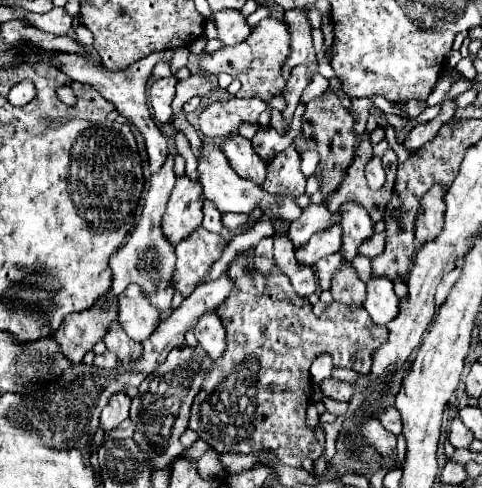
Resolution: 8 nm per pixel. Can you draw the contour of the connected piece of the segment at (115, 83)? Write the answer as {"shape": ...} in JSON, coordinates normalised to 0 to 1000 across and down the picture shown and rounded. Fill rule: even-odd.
{"shape":[[[353,100],[332,105],[332,109],[311,109],[307,117],[282,125],[278,133],[270,133],[257,145],[224,145],[220,137],[199,137],[195,129],[187,129],[187,125],[162,117],[162,113],[145,113],[145,109],[124,109],[120,117],[112,117],[108,129],[120,141],[129,141],[145,162],[191,174],[216,203],[237,211],[237,219],[245,223],[249,236],[266,240],[290,264],[290,273],[299,277],[299,289],[303,289],[307,322],[311,322],[311,350],[324,355],[336,342],[336,334],[340,334],[340,326],[349,318],[349,297],[344,297],[344,281],[332,273],[332,264],[324,260],[324,252],[311,240],[311,219],[307,219],[307,203],[299,203],[299,186],[303,186],[303,166],[307,166],[311,150],[315,150],[315,137],[328,125],[353,125],[357,117],[361,117],[361,105]]]}

